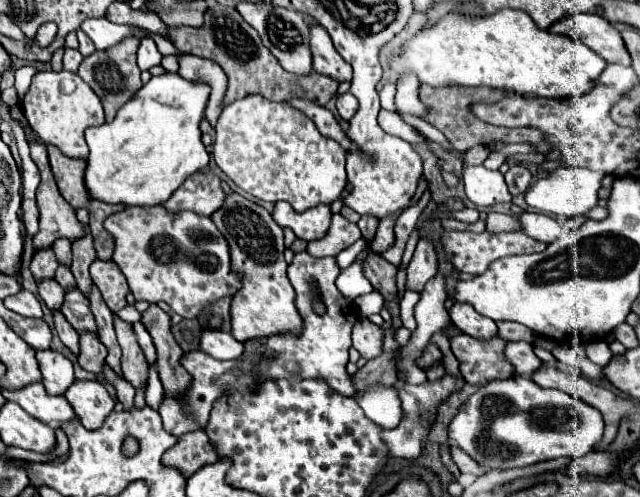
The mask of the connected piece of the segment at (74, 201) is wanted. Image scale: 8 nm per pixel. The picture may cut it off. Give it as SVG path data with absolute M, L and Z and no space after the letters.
M48 147L48 159L52 165L52 173L56 177L58 189L62 197L76 209L88 207L90 203L90 191L84 183L86 173L86 161L82 159L70 159L58 151L58 147Z

